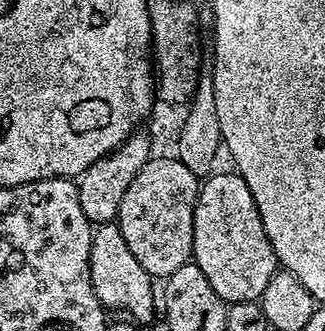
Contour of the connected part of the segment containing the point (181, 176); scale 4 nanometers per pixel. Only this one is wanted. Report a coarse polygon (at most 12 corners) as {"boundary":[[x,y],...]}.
{"boundary":[[174,155],[147,160],[117,223],[153,278],[192,259],[201,180]]}

